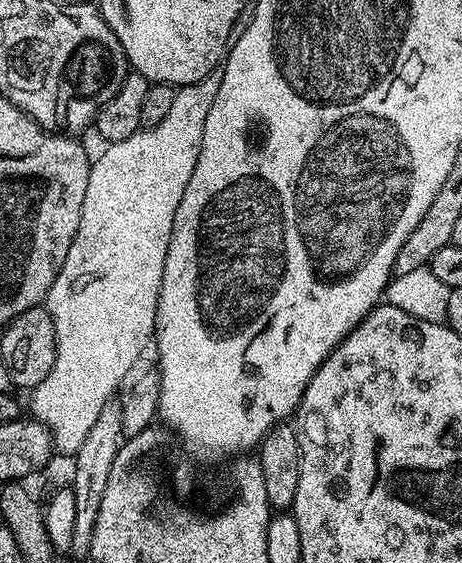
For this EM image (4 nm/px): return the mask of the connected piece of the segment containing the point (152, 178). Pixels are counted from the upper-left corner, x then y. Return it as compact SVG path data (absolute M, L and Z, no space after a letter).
M222 67L211 68L211 72L207 72L207 76L203 76L203 80L182 86L176 91L175 100L172 102L167 116L163 120L159 120L159 124L139 129L131 136L127 136L127 140L108 143L104 147L105 151L98 158L96 155L92 159L87 180L87 196L83 196L83 212L79 216L79 228L75 232L75 240L71 244L71 248L67 248L67 260L63 260L63 268L59 272L59 276L55 276L55 284L51 284L49 295L45 297L43 303L55 324L55 344L57 345L55 364L51 368L51 372L47 372L46 378L31 390L31 394L33 394L32 417L47 427L53 438L53 449L58 455L75 456L79 452L79 448L83 448L83 440L87 440L87 432L91 432L91 427L95 424L99 412L103 412L105 405L122 389L121 381L125 377L128 379L134 373L133 365L140 360L145 345L148 342L150 345L154 341L157 329L159 292L163 284L163 266L167 264L167 248L171 244L175 212L179 208L179 200L183 200L183 192L187 192L187 180L191 180L191 172L195 172L195 164L199 160L199 148L203 144L203 124L207 124L207 111L215 101L215 92L219 92L219 84L222 80Z

